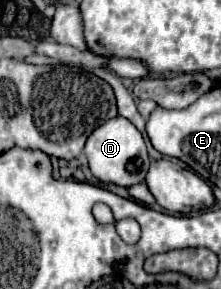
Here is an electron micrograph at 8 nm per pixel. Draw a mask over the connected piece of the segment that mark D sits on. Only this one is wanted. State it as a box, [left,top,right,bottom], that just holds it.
[84,115,150,187]

